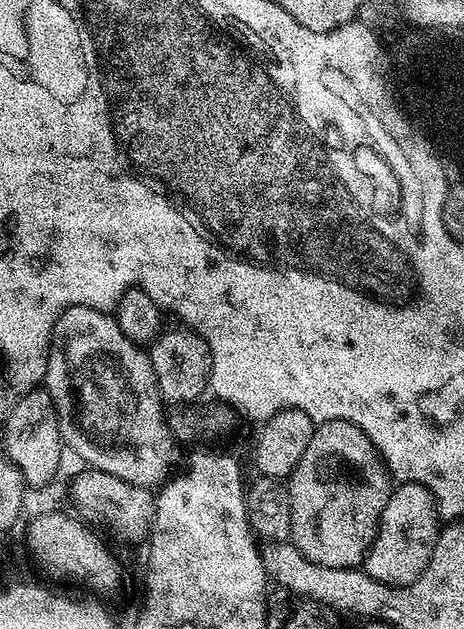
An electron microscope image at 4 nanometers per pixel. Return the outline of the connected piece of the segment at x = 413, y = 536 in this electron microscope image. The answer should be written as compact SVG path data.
M403 483L398 487L392 488L389 503L385 503L385 511L379 520L379 532L365 558L366 573L386 585L396 587L412 585L421 575L421 571L425 571L425 567L433 555L433 547L439 538L440 528L441 518L437 512L435 499L424 485Z

